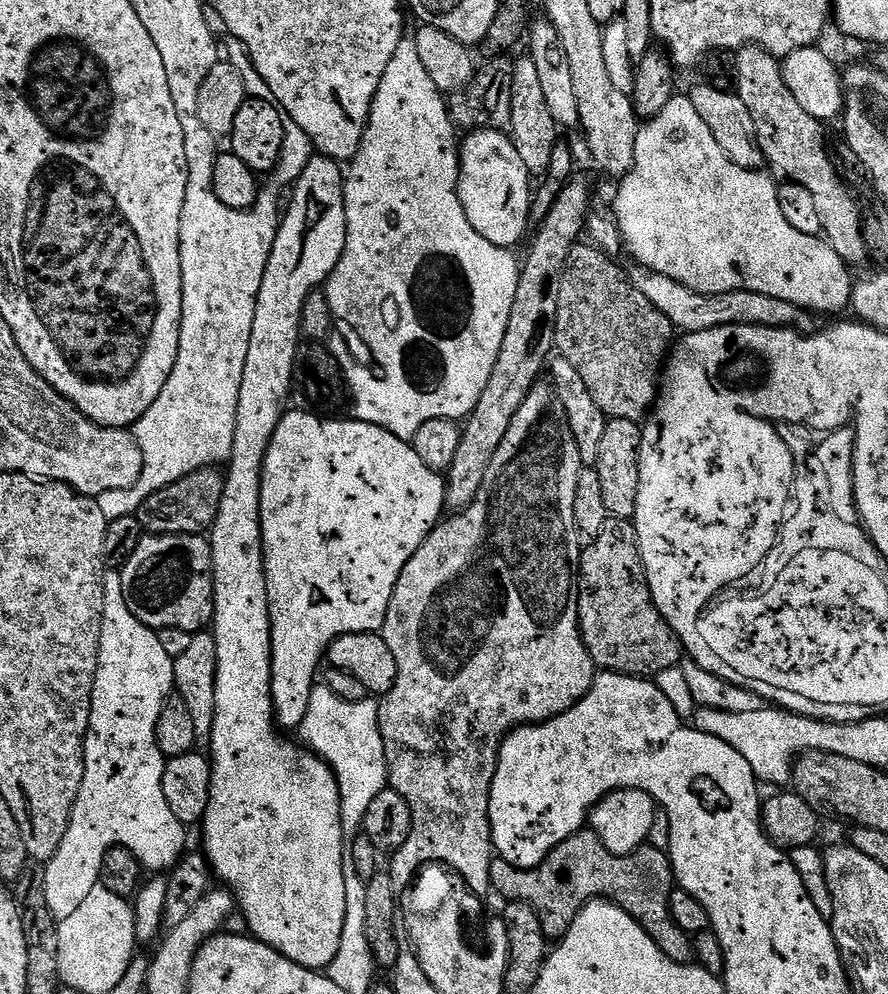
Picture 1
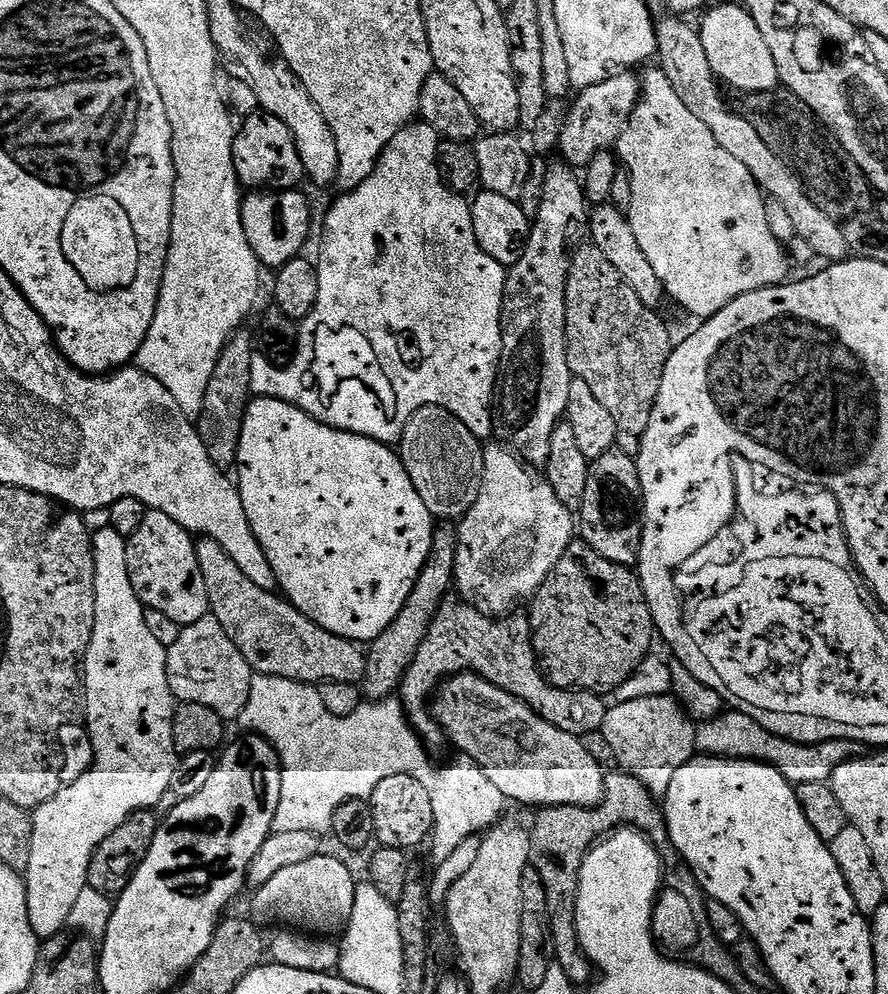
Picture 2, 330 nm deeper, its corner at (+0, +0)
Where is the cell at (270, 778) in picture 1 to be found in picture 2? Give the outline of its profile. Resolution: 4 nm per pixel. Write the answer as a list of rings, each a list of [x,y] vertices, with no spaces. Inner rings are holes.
[[[321,854],[314,857],[310,862],[305,864],[299,864],[298,866],[286,866],[286,870],[278,870],[278,874],[274,874],[274,878],[270,882],[266,882],[262,888],[255,889],[254,895],[256,897],[252,900],[252,913],[250,913],[251,919],[255,921],[257,925],[265,926],[264,924],[280,924],[276,926],[283,926],[288,930],[299,930],[304,934],[311,934],[317,938],[332,938],[337,934],[343,933],[348,927],[350,918],[356,913],[356,885],[358,883],[357,877],[352,877],[352,872],[343,864],[340,860],[335,860],[332,856],[327,854]]]

